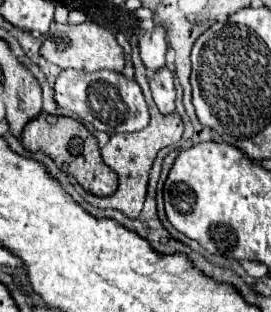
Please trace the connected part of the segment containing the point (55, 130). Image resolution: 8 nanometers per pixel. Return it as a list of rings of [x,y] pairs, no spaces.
[[[40,114],[34,120],[30,120],[22,132],[22,146],[30,152],[42,152],[50,156],[56,166],[70,174],[86,192],[94,196],[110,196],[118,188],[118,176],[108,168],[100,158],[100,148],[96,138],[84,128],[82,122],[66,116],[52,116],[52,114]]]

